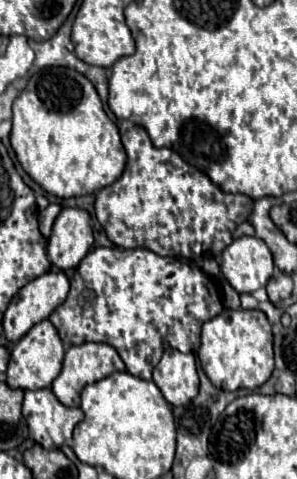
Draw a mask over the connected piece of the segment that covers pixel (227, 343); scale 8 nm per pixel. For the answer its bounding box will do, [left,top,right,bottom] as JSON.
[198,309,274,391]

